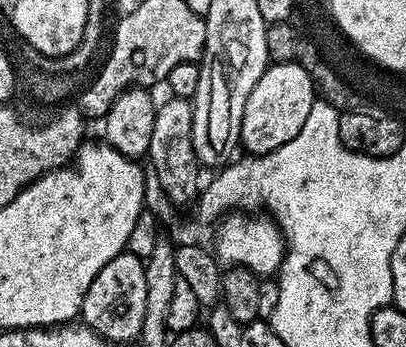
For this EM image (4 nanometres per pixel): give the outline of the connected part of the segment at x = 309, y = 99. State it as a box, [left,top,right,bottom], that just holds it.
[242,61,318,155]

